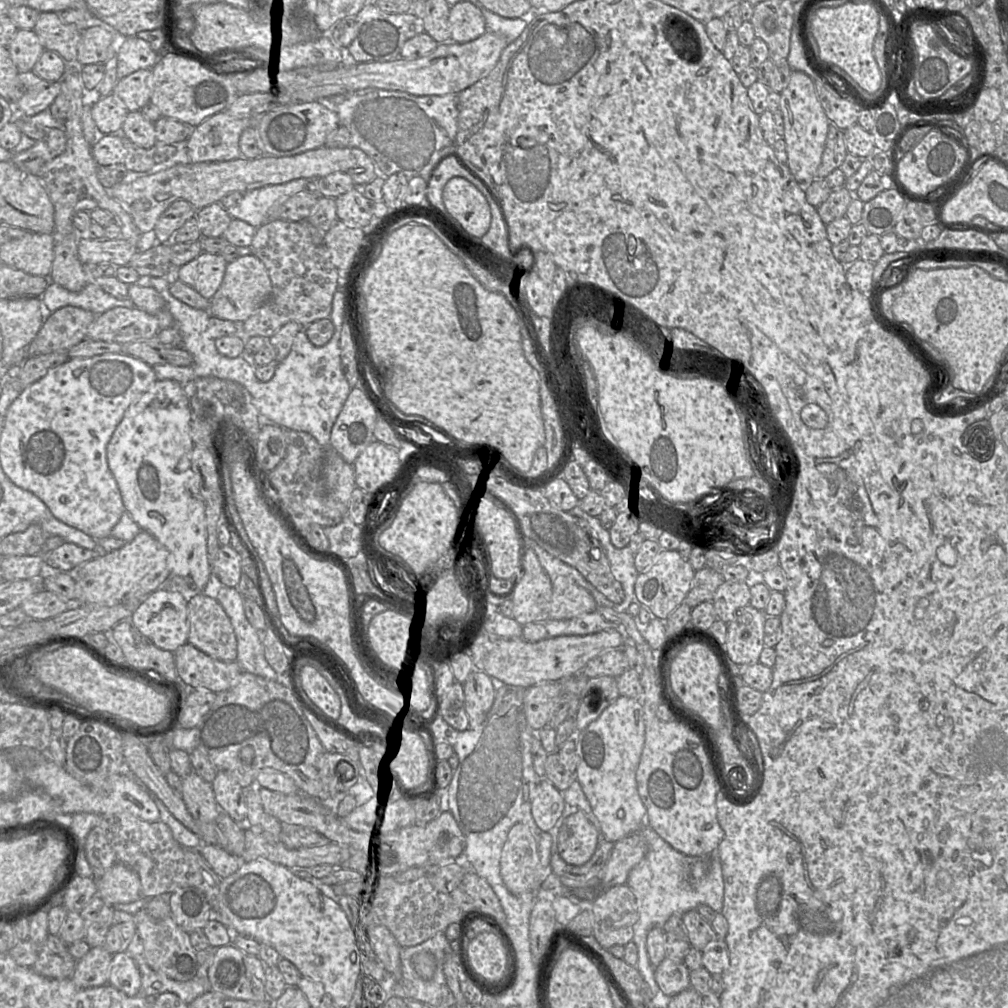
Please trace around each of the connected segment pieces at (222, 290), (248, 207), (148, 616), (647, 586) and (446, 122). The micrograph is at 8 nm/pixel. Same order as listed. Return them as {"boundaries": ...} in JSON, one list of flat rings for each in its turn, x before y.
{"boundaries":[[[255,255,239,256,227,264,223,281,210,299,208,312,220,319,242,323,268,300,271,292,272,283,263,262]],[[296,179,285,184,265,186,244,194,241,202,227,209,232,219,239,219,258,228,273,221,273,211,288,198,306,190,309,180]],[[160,587,148,595,132,612,130,621,134,627,160,649,175,652,188,642,189,623,187,618,188,599,178,591]],[[662,550,652,565,639,573,634,585,636,599,646,606,654,617,664,621,684,602,691,589,694,574,695,570,677,550]],[[366,88,343,97,333,97,326,103,338,115,339,126,345,126,349,132,349,147,365,152,377,168,377,177,385,180,395,173,403,173,407,178,429,178,441,156,456,150,457,94,416,96,397,90]]]}

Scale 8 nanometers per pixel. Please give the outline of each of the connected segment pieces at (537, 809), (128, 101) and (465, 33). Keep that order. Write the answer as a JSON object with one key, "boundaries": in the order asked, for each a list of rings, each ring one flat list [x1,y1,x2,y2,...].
{"boundaries":[[[542,778,531,802,531,814,537,827,549,832,562,817,565,806,562,792,546,778]],[[151,69,138,70,119,79,113,93,125,105,129,112,140,111,150,102,152,92]],[[459,1,449,10,451,41,465,43,483,35,487,29,480,9,469,1]]]}

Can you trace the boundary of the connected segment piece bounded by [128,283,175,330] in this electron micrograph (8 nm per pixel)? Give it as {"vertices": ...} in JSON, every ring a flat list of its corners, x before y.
{"vertices":[[136,283,131,284,128,289,128,299,132,301,134,307,156,316,160,323,160,330,175,325,166,301,156,289,142,287]]}

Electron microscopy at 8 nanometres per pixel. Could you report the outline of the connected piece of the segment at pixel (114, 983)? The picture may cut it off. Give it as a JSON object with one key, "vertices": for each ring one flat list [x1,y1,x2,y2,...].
{"vertices":[[125,950,119,951,112,956,108,985,127,996,139,995,141,974,136,963]]}

